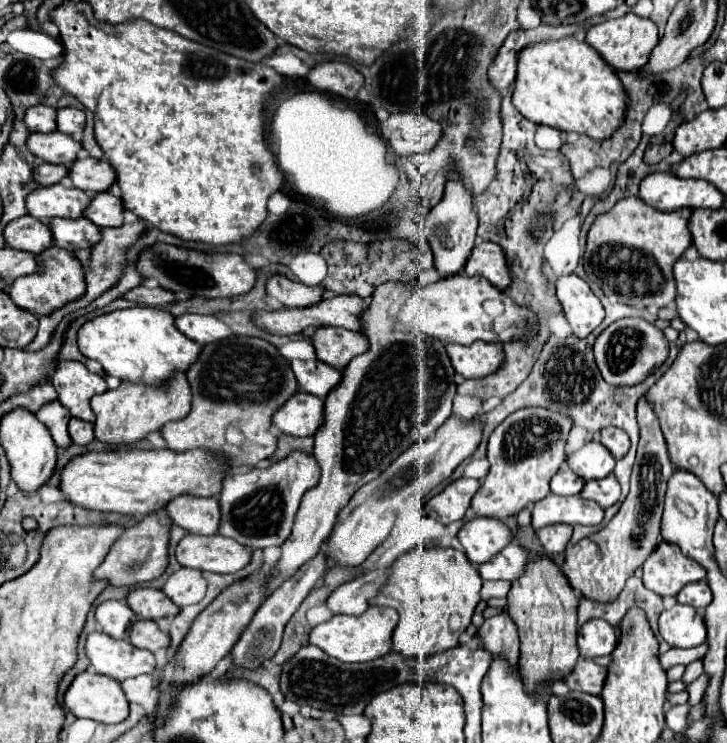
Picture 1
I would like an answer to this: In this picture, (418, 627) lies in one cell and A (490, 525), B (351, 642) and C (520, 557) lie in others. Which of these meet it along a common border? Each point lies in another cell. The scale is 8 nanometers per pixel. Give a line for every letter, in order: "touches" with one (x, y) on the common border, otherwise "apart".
A: touches (469, 559)
B: touches (397, 622)
C: touches (479, 572)

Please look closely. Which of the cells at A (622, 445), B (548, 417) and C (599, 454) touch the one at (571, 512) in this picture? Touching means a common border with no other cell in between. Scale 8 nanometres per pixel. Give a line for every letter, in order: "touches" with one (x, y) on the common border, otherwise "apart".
A: apart
B: touches (540, 499)
C: apart

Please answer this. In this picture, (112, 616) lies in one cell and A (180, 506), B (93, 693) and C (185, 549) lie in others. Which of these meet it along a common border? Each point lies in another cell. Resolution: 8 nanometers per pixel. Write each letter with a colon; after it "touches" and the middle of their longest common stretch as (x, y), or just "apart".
A: apart
B: apart
C: apart

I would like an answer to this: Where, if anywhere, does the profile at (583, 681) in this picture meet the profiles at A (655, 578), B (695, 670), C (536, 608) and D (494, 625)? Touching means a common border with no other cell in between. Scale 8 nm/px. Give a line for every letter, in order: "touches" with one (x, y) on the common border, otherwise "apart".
A: apart
B: apart
C: touches (572, 669)
D: apart

